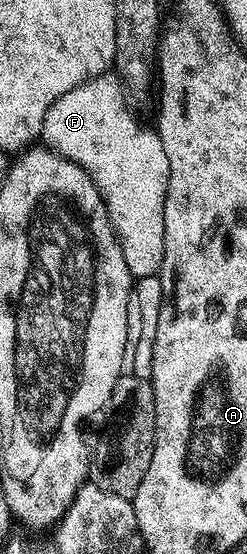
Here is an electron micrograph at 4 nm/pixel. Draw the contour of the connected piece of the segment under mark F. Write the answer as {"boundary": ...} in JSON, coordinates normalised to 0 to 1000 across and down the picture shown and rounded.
{"boundary":[[[445,128],[340,146],[304,164],[271,164],[255,179],[223,179],[206,186],[206,200],[174,215],[162,253],[194,267],[251,276],[320,301],[352,309],[372,319],[401,352],[441,383],[441,399],[474,421],[474,433],[490,437],[498,468],[514,468],[514,489],[551,505],[538,532],[563,542],[567,567],[575,567],[567,614],[551,628],[538,677],[563,684],[615,686],[623,662],[628,597],[644,590],[644,565],[668,545],[660,511],[648,495],[668,451],[668,419],[660,417],[660,366],[676,352],[676,273],[660,273],[660,258],[644,251],[632,231],[571,226],[563,213],[538,206],[522,191],[526,170],[514,155],[470,130]]]}

